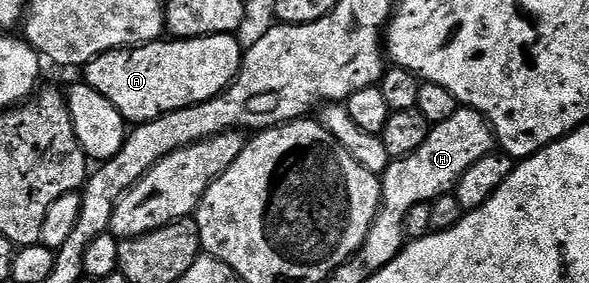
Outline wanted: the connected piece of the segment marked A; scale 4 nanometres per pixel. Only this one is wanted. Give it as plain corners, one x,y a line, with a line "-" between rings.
232,34
199,36
193,40
168,38
154,44
116,48
112,52
103,52
101,56
96,56
91,62
83,65
83,79
94,90
98,90
98,94
102,94
102,98
106,98
106,102
110,102
114,110
118,110
118,114
122,114
124,121
133,125
145,124
147,120
156,120
162,114
189,108
220,95
231,84
240,69
242,44
240,48
236,39
237,37

